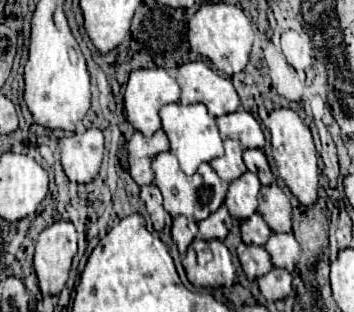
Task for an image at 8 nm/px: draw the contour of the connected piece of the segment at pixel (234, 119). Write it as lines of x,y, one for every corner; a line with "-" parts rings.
242,108
232,114
226,114
224,118
218,118
218,128
220,134
224,132
226,136
240,140
244,148
262,148
266,142
256,118

